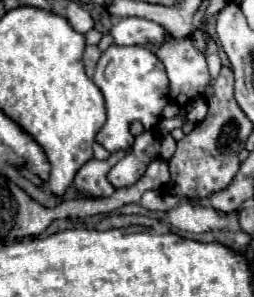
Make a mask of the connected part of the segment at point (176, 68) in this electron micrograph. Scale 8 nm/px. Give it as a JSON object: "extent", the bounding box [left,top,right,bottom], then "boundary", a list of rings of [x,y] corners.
{"extent":[154,38,210,106],"boundary":[[[190,38],[168,40],[154,54],[166,68],[172,102],[186,106],[204,92],[210,82],[206,58]]]}

